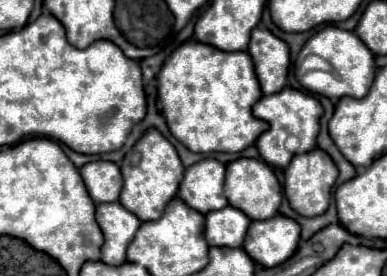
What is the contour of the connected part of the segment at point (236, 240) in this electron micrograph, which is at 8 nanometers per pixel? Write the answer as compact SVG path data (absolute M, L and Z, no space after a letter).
M239 208L213 210L205 216L205 238L209 246L241 246L249 222Z

